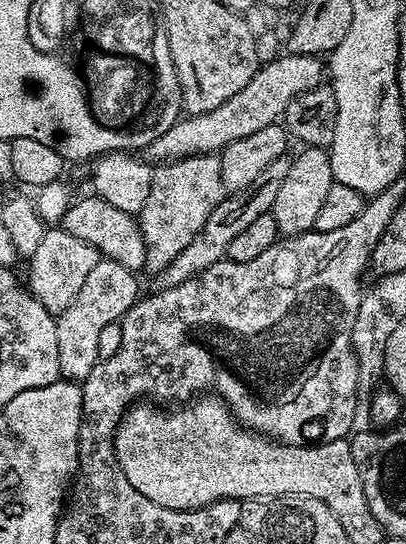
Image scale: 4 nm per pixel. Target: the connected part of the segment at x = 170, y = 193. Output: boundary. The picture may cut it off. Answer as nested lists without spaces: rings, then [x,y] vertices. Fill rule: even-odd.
[[[183,156],[181,160],[160,162],[153,167],[154,182],[150,182],[150,195],[146,206],[138,214],[142,238],[146,242],[146,262],[143,271],[149,274],[164,272],[178,253],[202,230],[206,218],[210,218],[214,206],[226,198],[220,173],[220,157]]]

